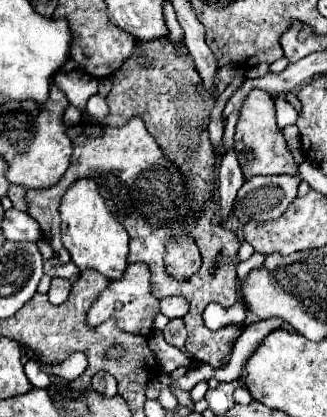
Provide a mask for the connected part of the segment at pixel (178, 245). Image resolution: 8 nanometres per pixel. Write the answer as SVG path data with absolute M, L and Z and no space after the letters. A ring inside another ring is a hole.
M184 234L178 240L170 238L170 242L166 242L164 262L166 262L166 272L172 278L186 280L194 272L198 272L198 268L202 264L202 256L200 256L198 246L190 238L190 234Z

